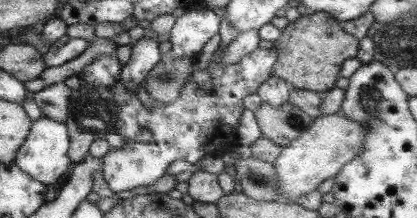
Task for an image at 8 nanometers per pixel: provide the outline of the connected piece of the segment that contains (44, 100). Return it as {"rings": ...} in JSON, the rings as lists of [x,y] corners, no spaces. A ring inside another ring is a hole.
{"rings":[[[65,83],[45,87],[35,95],[42,112],[49,118],[66,122],[69,116],[71,88]]]}

